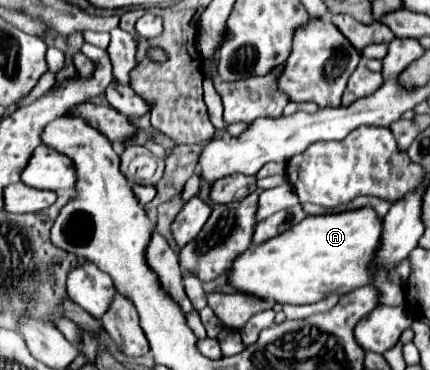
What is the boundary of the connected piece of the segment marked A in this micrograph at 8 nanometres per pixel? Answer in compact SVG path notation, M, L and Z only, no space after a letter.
M357 209L335 215L305 217L301 223L293 225L285 233L259 243L255 249L245 249L233 259L233 265L227 273L227 283L237 293L249 293L251 297L261 297L263 301L273 299L281 305L305 305L325 299L329 293L345 295L357 287L363 287L371 281L369 261L381 237L381 219L373 209Z

